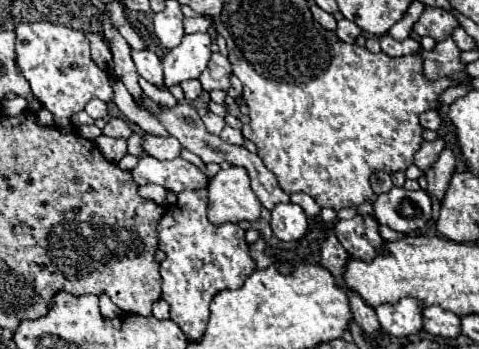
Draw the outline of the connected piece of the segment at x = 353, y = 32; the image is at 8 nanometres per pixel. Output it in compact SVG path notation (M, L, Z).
M341 19L339 25L337 25L337 31L335 31L335 35L337 35L341 41L345 41L345 43L355 43L355 39L357 39L361 33L363 33L363 31L361 31L353 21L349 21L349 19Z

